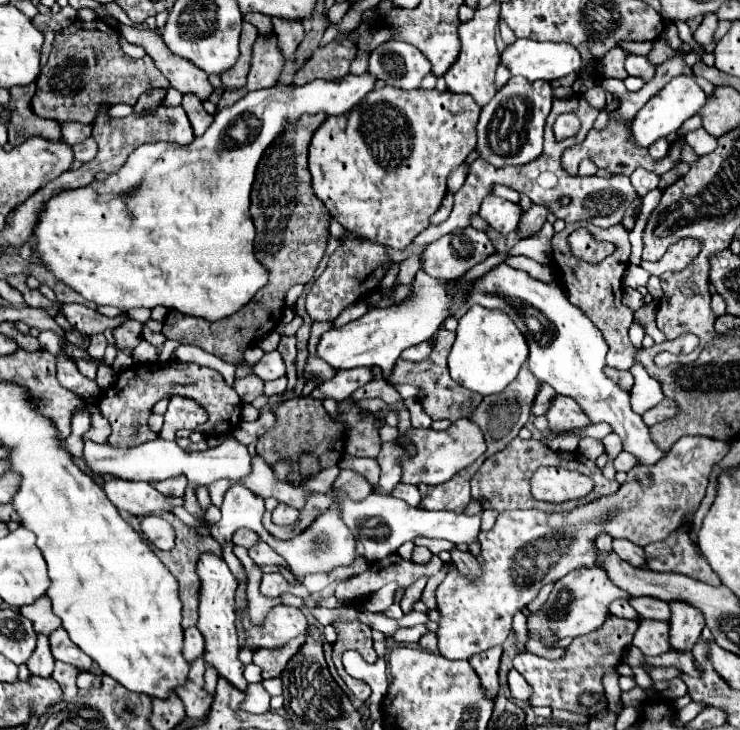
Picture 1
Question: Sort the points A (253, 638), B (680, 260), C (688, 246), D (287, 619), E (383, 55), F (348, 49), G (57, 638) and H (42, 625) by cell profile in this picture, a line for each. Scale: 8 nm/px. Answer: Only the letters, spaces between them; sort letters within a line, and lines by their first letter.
A D
B C
E
F
G
H

